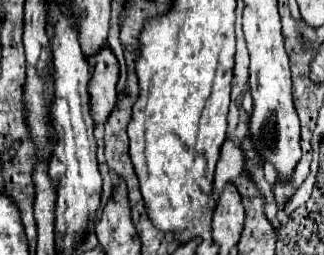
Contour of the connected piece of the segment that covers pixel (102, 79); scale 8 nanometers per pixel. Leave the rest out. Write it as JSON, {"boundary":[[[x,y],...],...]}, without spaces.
{"boundary":[[[108,44],[94,56],[94,76],[90,80],[90,98],[94,108],[94,120],[104,122],[116,104],[116,84],[120,76],[118,60]]]}

